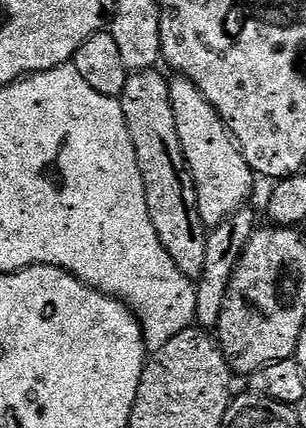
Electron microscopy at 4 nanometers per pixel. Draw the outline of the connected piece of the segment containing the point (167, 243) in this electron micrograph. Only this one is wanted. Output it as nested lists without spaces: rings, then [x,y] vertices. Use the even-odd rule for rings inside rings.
[[[143,69],[140,73],[132,73],[118,100],[122,107],[122,115],[126,115],[126,127],[130,131],[130,143],[134,143],[134,155],[138,155],[138,171],[142,171],[142,183],[146,187],[146,207],[150,207],[150,223],[154,223],[154,231],[158,231],[158,239],[162,239],[162,247],[166,247],[166,255],[170,255],[170,259],[178,263],[178,271],[182,271],[182,275],[187,277],[199,279],[202,275],[202,267],[206,267],[206,243],[209,230],[202,223],[202,215],[198,215],[198,195],[192,182],[192,173],[188,170],[188,160],[184,158],[182,143],[178,143],[178,127],[174,127],[174,107],[170,103],[169,78],[167,76],[164,78],[156,69]]]

